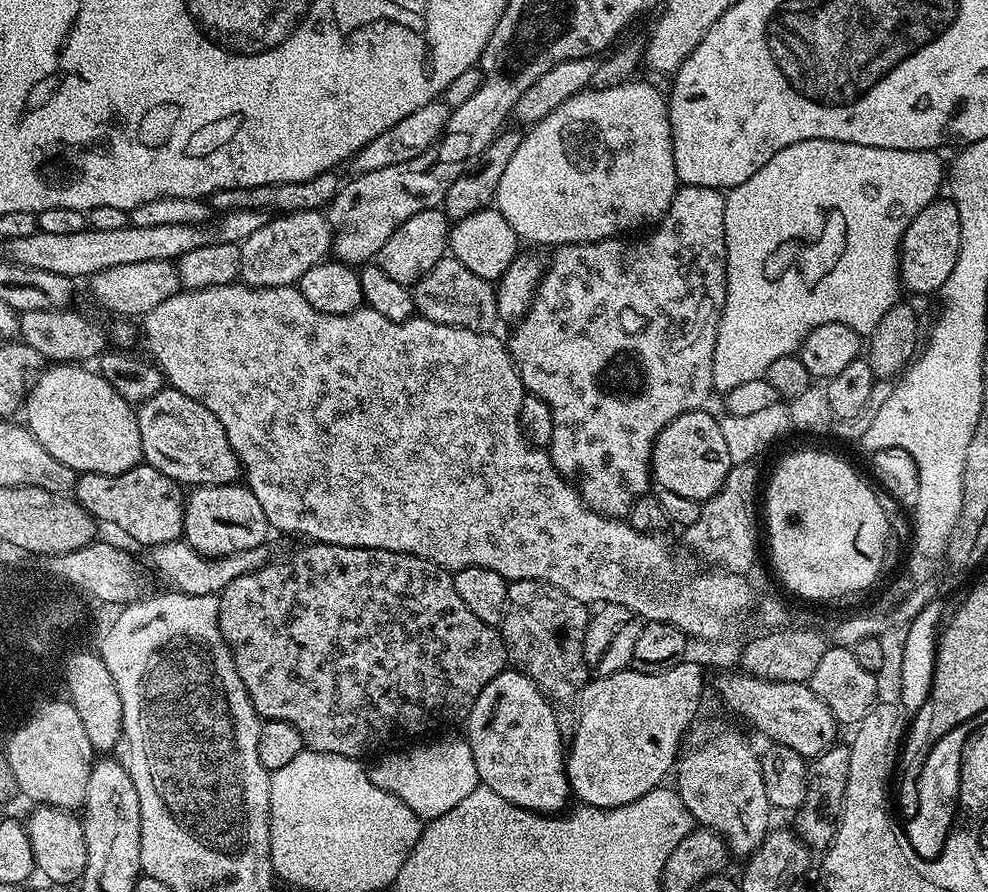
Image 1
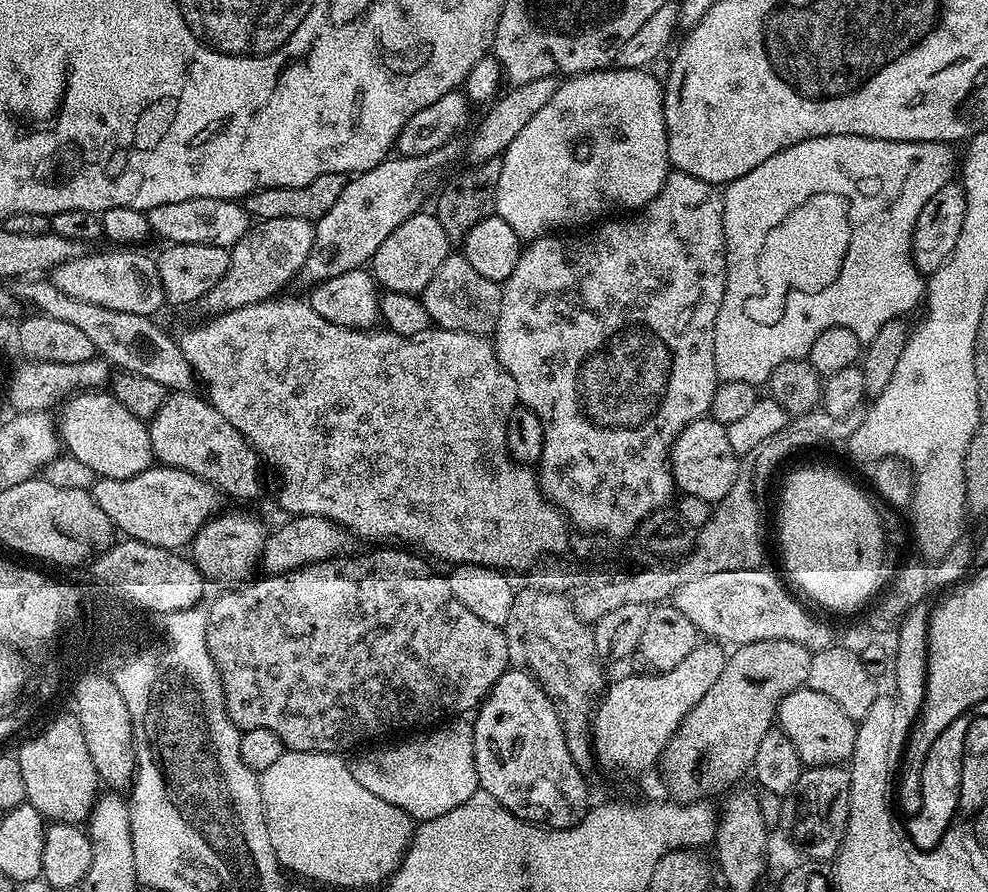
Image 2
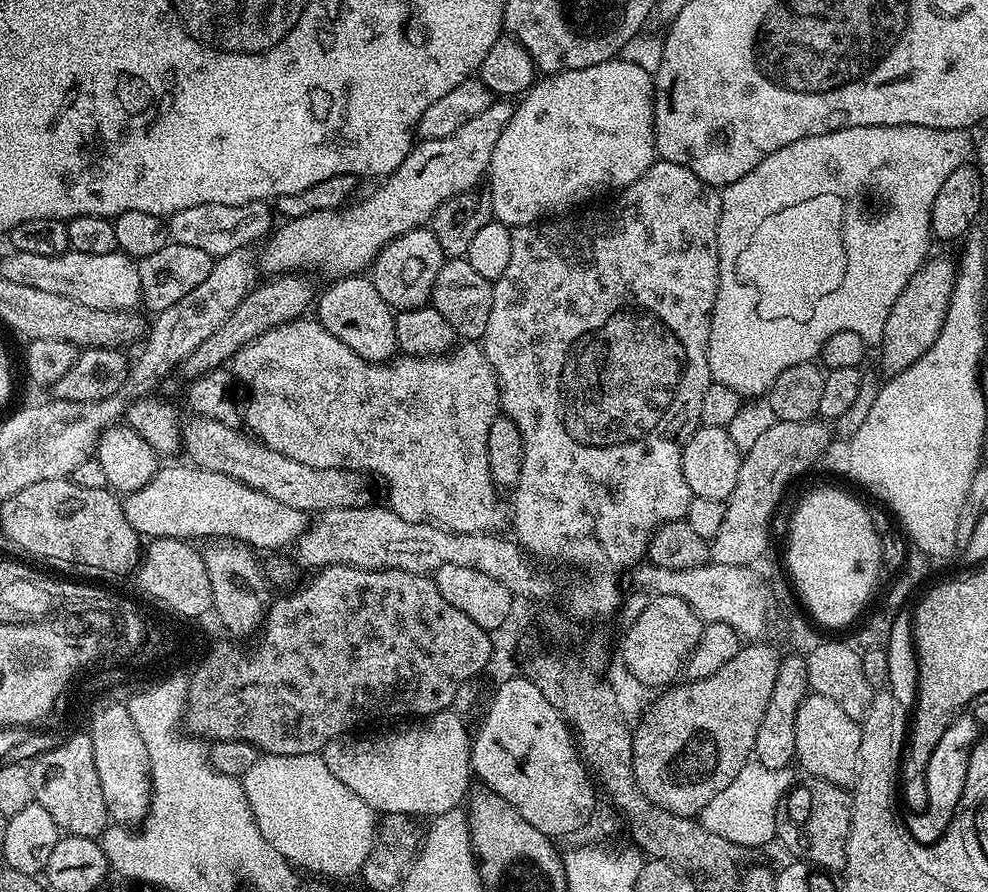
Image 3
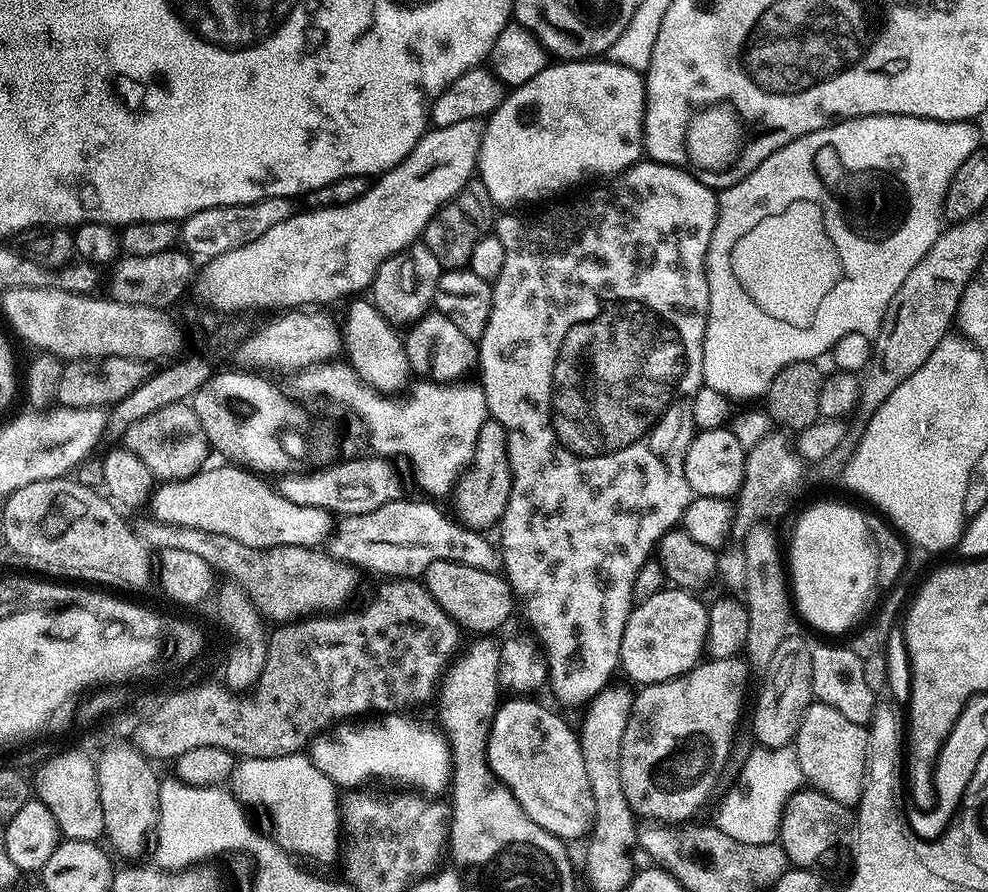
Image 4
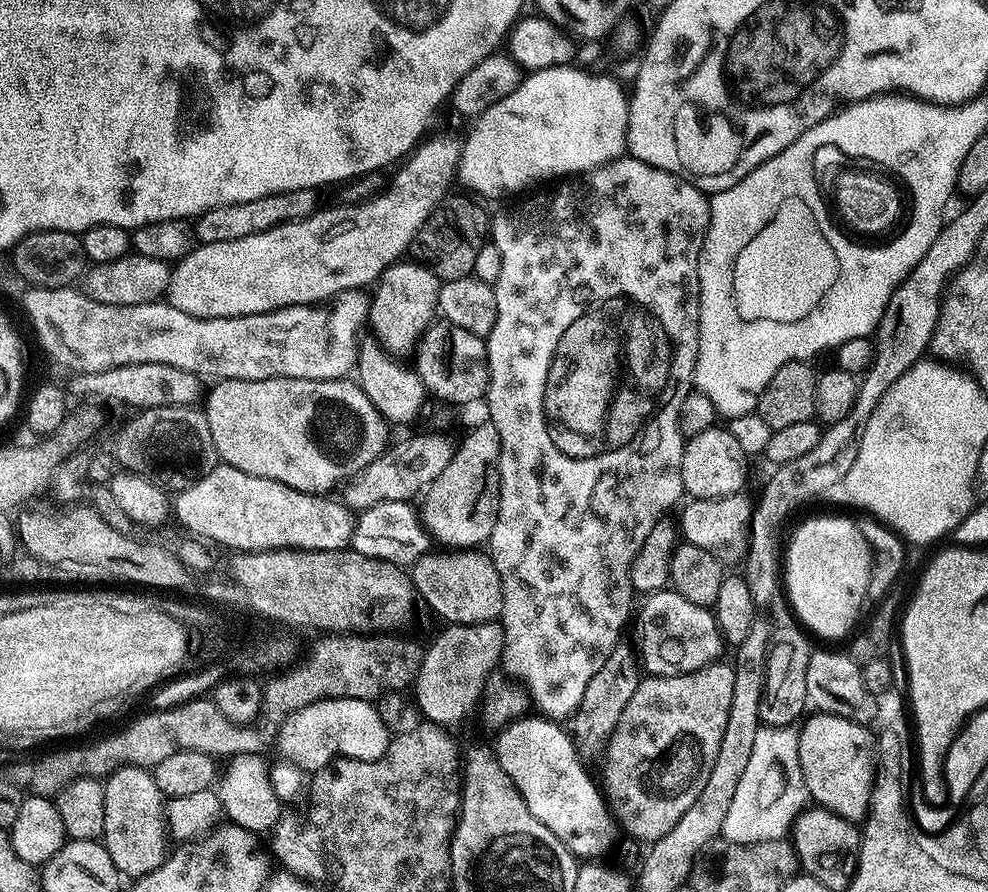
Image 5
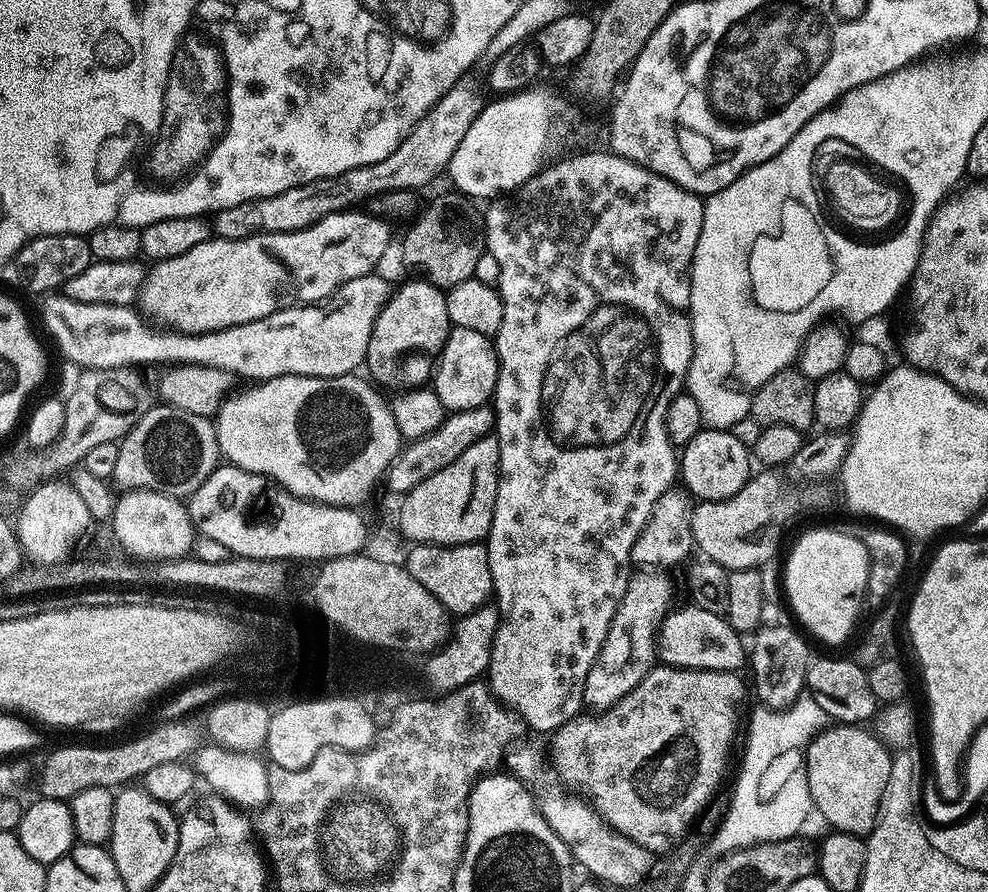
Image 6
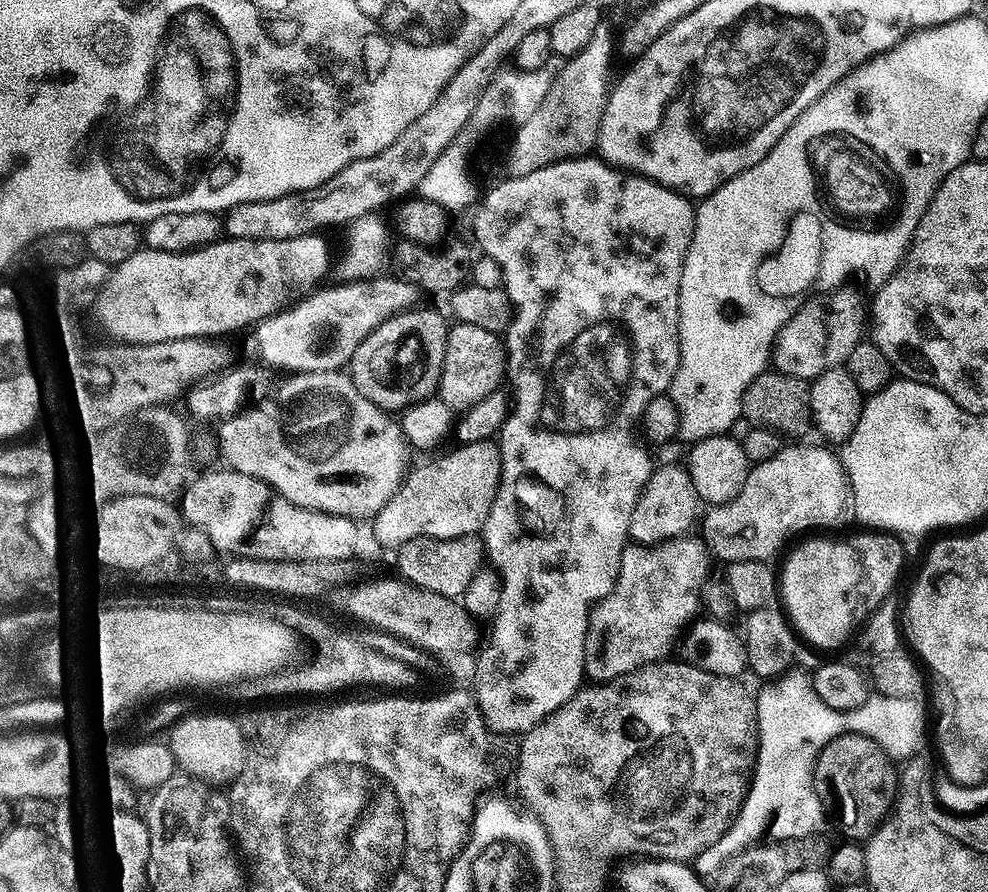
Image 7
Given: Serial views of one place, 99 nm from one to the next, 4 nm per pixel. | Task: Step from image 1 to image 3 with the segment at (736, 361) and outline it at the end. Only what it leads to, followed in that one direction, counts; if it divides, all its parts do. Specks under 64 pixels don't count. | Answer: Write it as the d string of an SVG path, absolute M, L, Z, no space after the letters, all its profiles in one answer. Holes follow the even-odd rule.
M854 126L840 128L837 132L818 134L810 138L802 138L798 142L790 142L790 146L782 146L782 150L774 150L750 174L742 174L738 182L723 185L720 192L722 210L718 222L718 258L720 259L720 285L716 291L716 301L710 322L710 342L708 343L708 361L715 383L730 386L741 398L760 398L772 389L774 378L782 374L782 370L790 370L790 366L807 364L819 357L822 346L830 334L838 334L838 330L854 330L854 334L862 334L864 343L876 346L881 343L883 330L886 329L887 316L898 302L898 294L906 290L910 278L929 259L928 243L933 243L932 207L934 198L938 198L938 190L942 190L942 182L958 170L970 156L967 131L955 128L927 128L926 126Z

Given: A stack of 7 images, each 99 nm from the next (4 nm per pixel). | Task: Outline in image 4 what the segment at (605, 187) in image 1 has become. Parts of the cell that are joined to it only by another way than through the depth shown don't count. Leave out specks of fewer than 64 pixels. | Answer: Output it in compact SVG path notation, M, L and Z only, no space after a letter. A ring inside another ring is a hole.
M587 58L583 60L570 60L567 62L552 62L540 73L530 78L524 85L513 87L505 95L504 100L492 111L492 115L487 117L484 126L484 137L480 143L480 158L478 161L478 180L484 183L484 188L488 191L487 199L493 200L496 204L501 204L504 210L508 210L511 204L524 204L527 200L544 200L547 196L552 196L555 192L560 192L563 188L568 188L571 184L576 184L583 178L584 172L589 172L592 176L604 176L611 178L619 176L620 173L637 163L645 155L644 151L644 76L641 73L628 69L626 66L612 64L607 58Z

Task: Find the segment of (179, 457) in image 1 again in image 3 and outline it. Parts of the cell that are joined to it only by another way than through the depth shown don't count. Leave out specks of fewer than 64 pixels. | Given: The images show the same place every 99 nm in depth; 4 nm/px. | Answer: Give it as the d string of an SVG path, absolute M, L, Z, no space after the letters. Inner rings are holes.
M195 414L189 415L183 421L180 430L180 443L182 445L183 455L188 455L187 459L191 461L197 468L205 468L210 470L214 474L226 474L230 478L234 478L238 482L242 482L246 486L250 486L254 490L258 490L262 494L270 494L270 498L274 498L277 502L283 502L285 506L294 506L294 510L302 510L309 514L319 514L322 512L328 512L331 508L362 508L373 503L372 500L372 488L368 485L369 477L363 472L349 472L347 468L315 468L314 466L306 466L306 462L294 462L294 458L286 458L282 454L278 454L278 450L270 450L270 446L266 446L261 440L256 439L255 436L249 434L247 431L241 430L239 432L236 428L231 428L231 423L223 420L215 420L209 416L198 416Z

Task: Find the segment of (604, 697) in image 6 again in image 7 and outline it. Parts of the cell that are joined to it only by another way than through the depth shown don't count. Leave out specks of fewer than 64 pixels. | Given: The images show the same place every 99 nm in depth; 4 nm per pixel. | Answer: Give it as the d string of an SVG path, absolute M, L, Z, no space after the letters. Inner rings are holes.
M685 534L651 546L629 543L622 554L614 590L590 608L588 635L584 641L585 677L592 682L612 682L648 664L667 661L682 633L701 615L702 593L710 580L708 567L712 562L708 544L696 534Z

